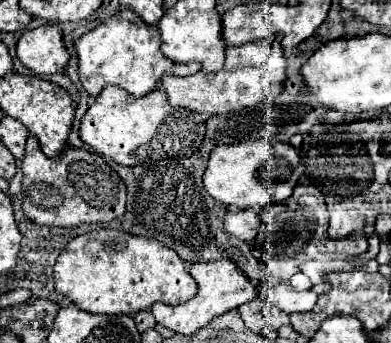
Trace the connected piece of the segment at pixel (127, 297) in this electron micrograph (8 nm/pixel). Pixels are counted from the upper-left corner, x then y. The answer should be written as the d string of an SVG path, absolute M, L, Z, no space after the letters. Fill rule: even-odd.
M97 228L67 242L55 262L55 290L93 314L135 314L153 302L181 304L195 296L197 284L175 250L155 238L133 236L121 230Z

